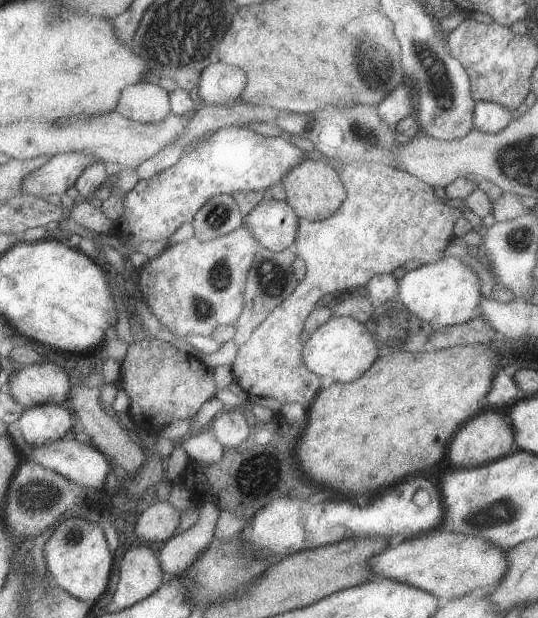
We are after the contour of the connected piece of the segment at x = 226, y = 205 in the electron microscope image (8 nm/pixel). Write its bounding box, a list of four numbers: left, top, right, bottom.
[194,194,244,242]

